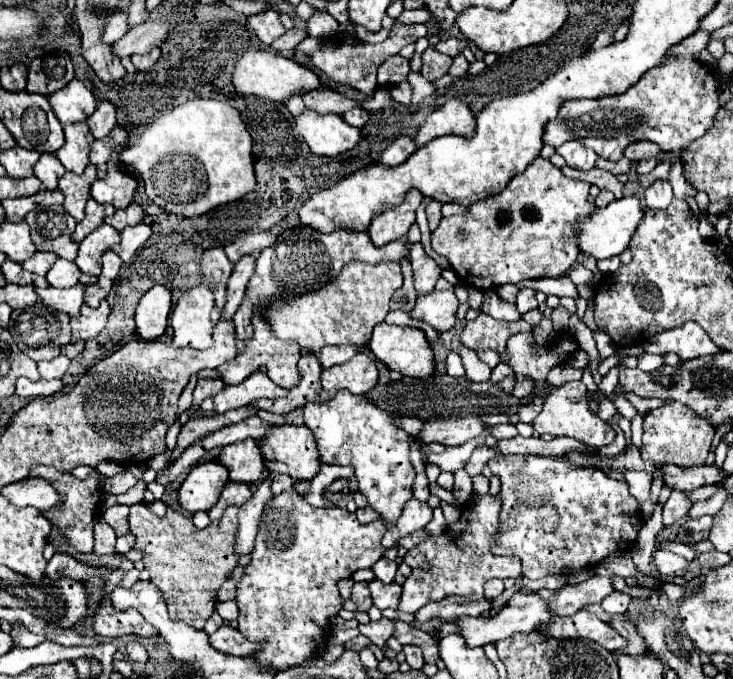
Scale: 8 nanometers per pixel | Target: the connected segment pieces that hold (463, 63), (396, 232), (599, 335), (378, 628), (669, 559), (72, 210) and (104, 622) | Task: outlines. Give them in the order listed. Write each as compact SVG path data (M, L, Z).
M459 54L459 56L453 58L453 64L451 64L451 68L449 68L449 74L453 74L453 76L461 76L461 74L467 72L467 68L469 68L469 62L465 60L463 54Z
M409 190L399 206L393 206L373 218L369 226L369 236L375 246L389 244L407 234L409 226L415 222L415 210L419 208L423 194L419 190Z
M599 328L593 332L593 338L595 338L595 342L597 342L597 350L599 350L599 354L601 354L601 358L607 358L607 356L611 356L613 352L615 352L615 344L613 344L613 340L607 336L607 332L601 332Z
M381 618L379 622L369 622L369 624L359 624L359 632L367 636L373 644L383 648L383 644L393 636L393 622L387 618Z
M657 550L657 552L655 552L655 566L657 566L657 570L659 570L661 576L669 578L669 576L679 574L681 570L685 570L687 560L681 558L681 556L677 556L677 554L673 554L673 552Z
M89 164L83 174L71 174L59 178L59 190L65 194L63 208L75 218L81 220L85 216L85 202L89 198L89 186L97 178L97 168Z
M110 600L101 602L101 608L95 614L93 628L97 636L107 636L107 638L119 638L119 636L129 636L129 634L151 638L157 632L151 624L143 620L137 610L121 612L113 608Z

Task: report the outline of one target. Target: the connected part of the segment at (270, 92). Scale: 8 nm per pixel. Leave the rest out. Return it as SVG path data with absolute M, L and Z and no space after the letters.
M251 50L251 52L245 52L237 62L233 72L233 86L241 94L261 96L273 102L287 102L293 94L303 94L307 90L321 88L321 82L313 70L299 66L289 58L283 58L267 50Z

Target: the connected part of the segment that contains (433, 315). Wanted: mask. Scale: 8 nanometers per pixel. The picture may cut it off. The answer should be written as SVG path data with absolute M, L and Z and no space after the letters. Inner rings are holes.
M445 290L445 292L431 292L425 296L419 296L415 302L415 308L409 312L409 316L419 318L427 324L431 324L437 332L445 332L455 324L455 314L457 314L459 300L455 292Z

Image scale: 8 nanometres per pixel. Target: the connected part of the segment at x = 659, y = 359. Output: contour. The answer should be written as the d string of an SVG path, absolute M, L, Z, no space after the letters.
M641 354L639 356L639 368L643 372L653 372L653 370L657 370L661 366L665 366L665 354L661 354L661 356L657 356L657 354Z

